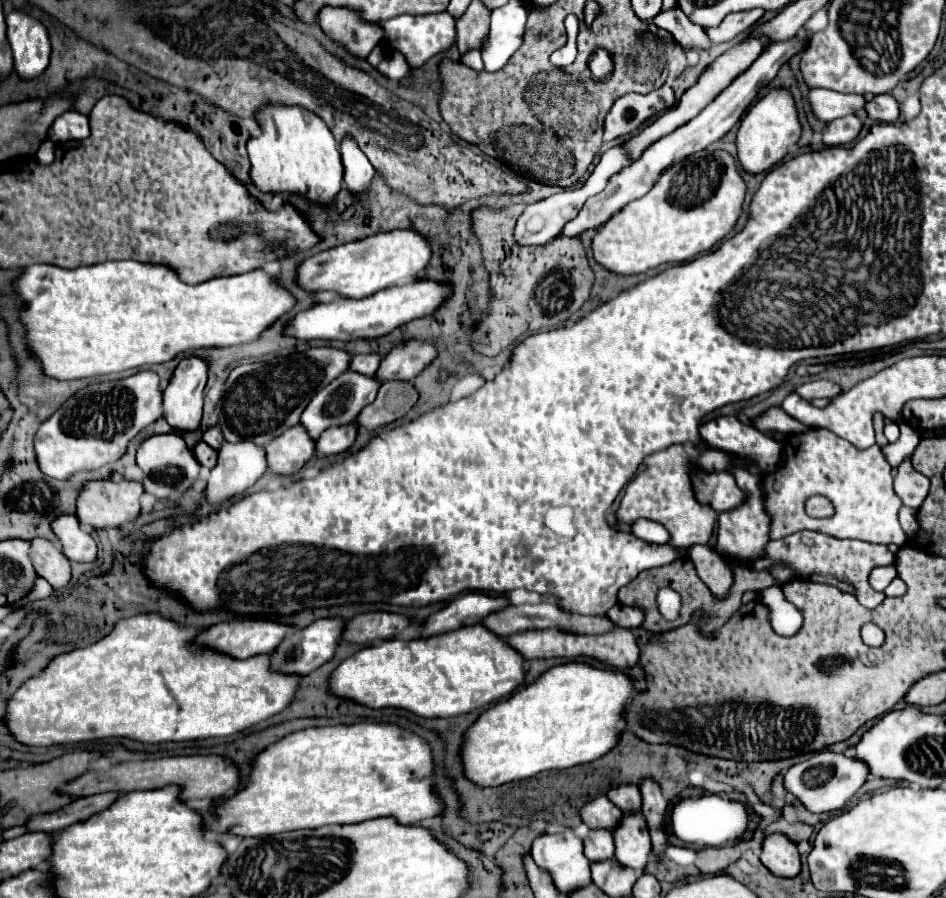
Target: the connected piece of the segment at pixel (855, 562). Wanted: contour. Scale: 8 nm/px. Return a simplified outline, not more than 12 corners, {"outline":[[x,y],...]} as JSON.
{"outline":[[798,531],[770,541],[766,555],[800,579],[828,583],[874,609],[902,597],[896,577],[883,592],[868,585],[892,565],[884,545]]}

